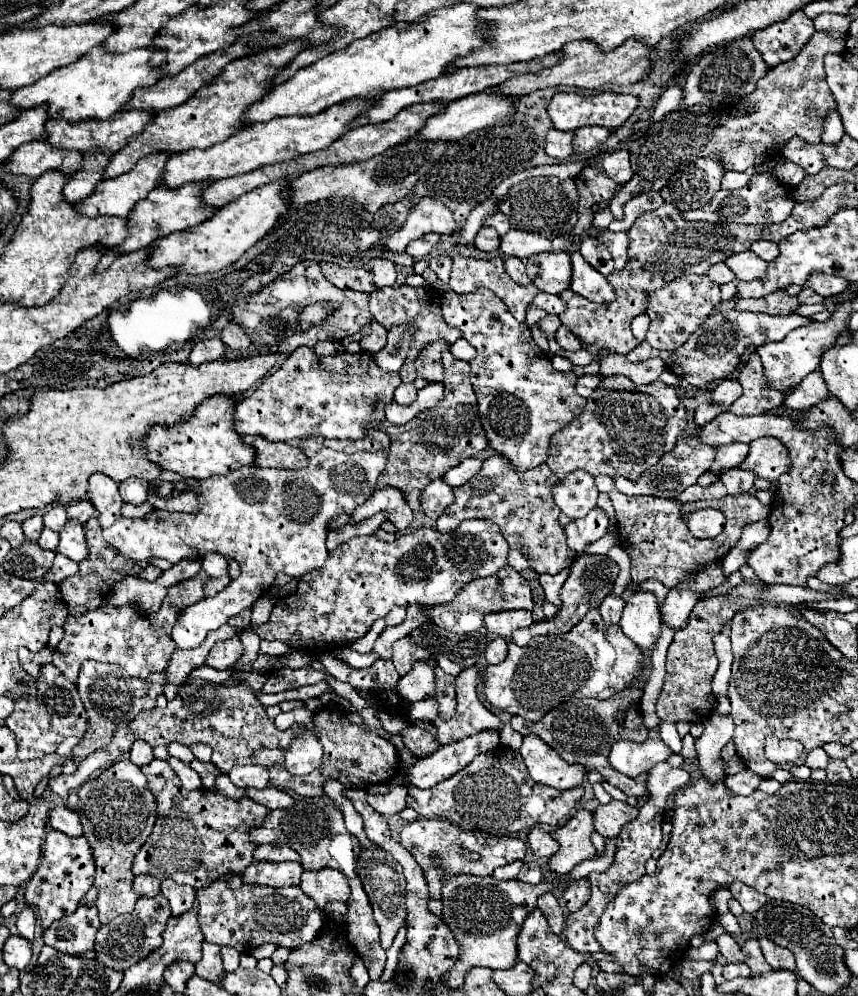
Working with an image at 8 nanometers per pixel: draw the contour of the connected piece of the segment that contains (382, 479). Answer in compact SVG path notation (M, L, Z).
M450 350L442 352L444 366L444 398L438 406L424 410L410 422L402 426L394 426L392 422L382 422L382 430L392 440L390 458L384 472L378 476L374 490L392 486L402 490L406 502L410 504L414 516L422 514L420 508L420 490L436 478L442 478L450 468L458 466L464 458L472 458L486 448L486 434L478 422L478 404L476 394L470 384L470 366L468 362L456 360Z

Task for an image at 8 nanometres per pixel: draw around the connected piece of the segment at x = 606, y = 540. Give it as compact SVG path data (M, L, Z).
M608 534L608 536L602 536L598 542L590 544L590 550L586 550L586 554L606 554L612 546L614 546L614 536Z

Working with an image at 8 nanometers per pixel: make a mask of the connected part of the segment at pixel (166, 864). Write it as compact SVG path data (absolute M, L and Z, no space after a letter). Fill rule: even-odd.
M152 760L150 764L142 766L144 776L148 778L148 786L156 796L158 802L158 816L156 816L156 824L154 830L150 834L150 838L146 840L146 844L142 846L142 850L136 854L134 858L134 874L152 874L160 880L172 878L178 884L188 884L194 890L208 886L214 878L222 876L224 872L238 872L242 874L246 870L246 866L252 862L252 852L254 852L254 844L250 842L250 826L258 826L258 822L262 822L262 818L268 814L268 808L250 800L250 798L240 798L238 802L234 802L232 798L224 798L224 794L218 792L210 792L210 790L186 790L180 786L180 780L176 776L176 772L170 768L170 764L166 760Z

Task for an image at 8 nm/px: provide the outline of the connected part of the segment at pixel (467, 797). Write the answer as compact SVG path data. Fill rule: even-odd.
M506 746L478 754L466 768L438 782L430 790L408 786L408 806L414 808L420 816L444 818L448 822L454 822L454 826L462 830L476 830L492 836L510 836L536 826L536 822L558 826L582 796L582 786L570 790L554 790L550 786L534 782L520 758L520 752Z

